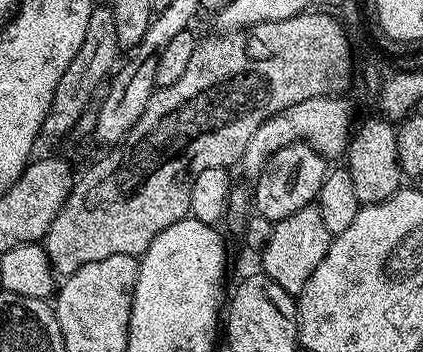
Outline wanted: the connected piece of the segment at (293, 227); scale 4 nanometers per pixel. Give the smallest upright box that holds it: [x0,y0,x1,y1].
[260,204,331,296]

